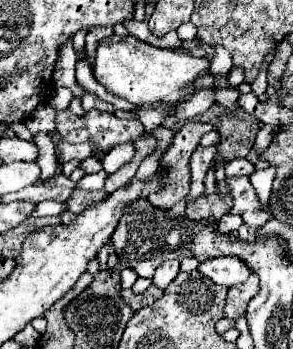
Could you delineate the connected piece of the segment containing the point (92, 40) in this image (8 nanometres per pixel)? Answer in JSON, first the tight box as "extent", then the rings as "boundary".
{"extent":[85,27,113,67],"boundary":[[[103,27],[101,31],[89,31],[87,33],[87,45],[85,45],[85,51],[87,51],[87,61],[89,61],[89,65],[93,67],[93,61],[95,61],[95,53],[97,53],[97,47],[101,45],[101,41],[103,39],[107,39],[107,37],[111,37],[113,35],[113,29],[111,27]]]}

